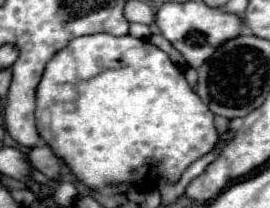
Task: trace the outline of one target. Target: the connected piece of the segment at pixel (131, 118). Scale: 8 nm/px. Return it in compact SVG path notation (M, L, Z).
M131 34L79 36L59 50L47 62L37 88L35 120L37 132L45 144L63 160L71 174L91 190L101 190L113 184L129 184L147 192L155 188L155 182L161 178L175 184L181 174L195 160L211 152L219 140L215 114L207 108L207 104L203 104L199 94L193 92L185 74L163 50L153 46L149 40L141 40Z

